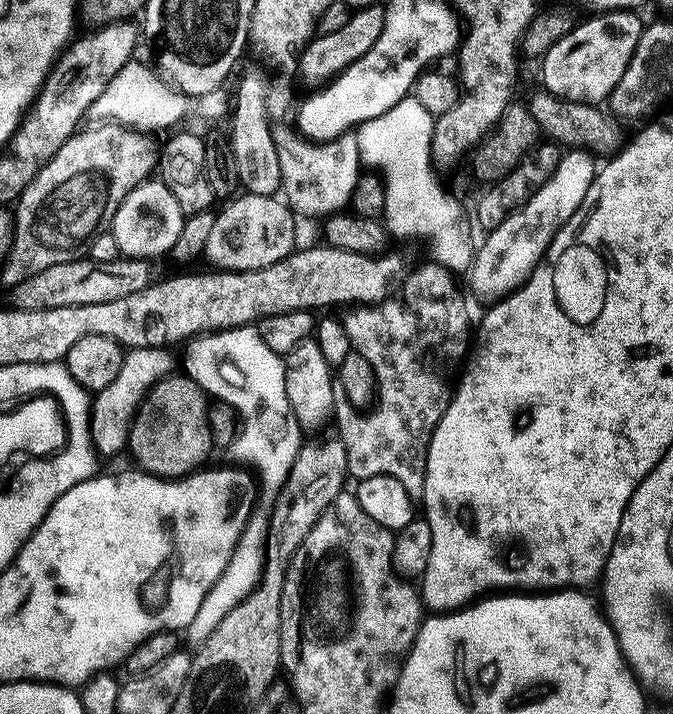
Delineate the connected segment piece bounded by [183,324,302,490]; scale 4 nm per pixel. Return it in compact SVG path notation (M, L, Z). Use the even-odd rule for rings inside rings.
M242 324L237 328L222 328L205 332L187 341L183 371L209 397L230 402L241 427L250 428L254 444L268 448L256 456L255 471L266 483L277 489L280 484L278 460L291 462L302 443L302 429L286 396L284 357L262 342L259 327ZM301 435L301 436L300 436Z

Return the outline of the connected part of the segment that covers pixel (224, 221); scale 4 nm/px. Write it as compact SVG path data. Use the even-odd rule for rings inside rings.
M240 194L225 204L228 205L216 212L214 227L210 230L210 238L206 238L204 247L204 254L214 258L221 269L230 272L256 272L259 268L265 268L292 255L297 247L298 220L279 195Z

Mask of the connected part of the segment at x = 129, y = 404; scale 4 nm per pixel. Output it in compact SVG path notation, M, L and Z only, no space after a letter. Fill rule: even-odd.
M167 347L130 348L125 351L122 370L114 377L114 382L101 392L95 393L90 400L88 430L92 438L92 447L101 457L116 456L125 451L128 442L130 417L134 416L148 389L152 388L163 376L173 371L172 358Z

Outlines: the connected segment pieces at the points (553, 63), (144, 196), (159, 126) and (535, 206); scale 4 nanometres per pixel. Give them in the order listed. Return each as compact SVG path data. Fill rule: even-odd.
M608 10L603 14L593 15L596 17L585 24L584 21L577 23L576 28L570 30L570 34L562 38L562 42L554 42L554 46L550 46L550 50L539 61L540 76L544 79L543 87L558 98L572 100L574 103L599 105L607 101L614 86L618 86L622 74L626 74L630 58L638 46L638 38L645 30L645 21L640 21L636 15L632 10Z
M146 178L134 190L126 194L126 198L118 206L114 214L110 231L114 234L114 242L118 242L120 256L124 258L153 258L171 253L174 242L178 242L178 234L182 234L185 214L179 208L174 194L164 185L160 178Z
M133 58L126 66L113 76L112 90L114 90L114 116L113 119L132 130L147 134L170 128L179 121L192 121L191 127L196 130L207 129L212 123L229 115L232 96L225 91L225 87L218 87L208 94L186 95L178 92L158 78L155 69Z
M568 150L561 155L558 166L546 186L517 208L493 232L483 238L484 245L474 252L474 273L476 272L476 292L485 296L488 302L503 300L517 288L521 288L530 278L530 274L547 257L548 248L558 230L578 210L586 190L590 190L592 179L598 171L595 155L588 150Z

